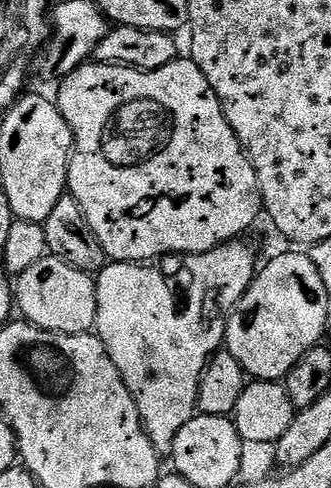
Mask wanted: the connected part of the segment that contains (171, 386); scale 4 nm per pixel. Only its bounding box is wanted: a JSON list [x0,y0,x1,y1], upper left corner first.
[93,240,257,456]

